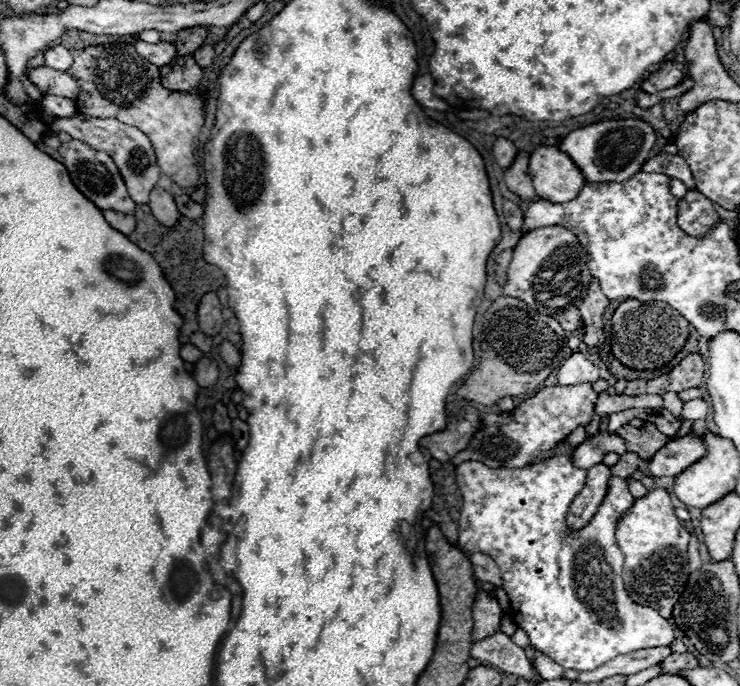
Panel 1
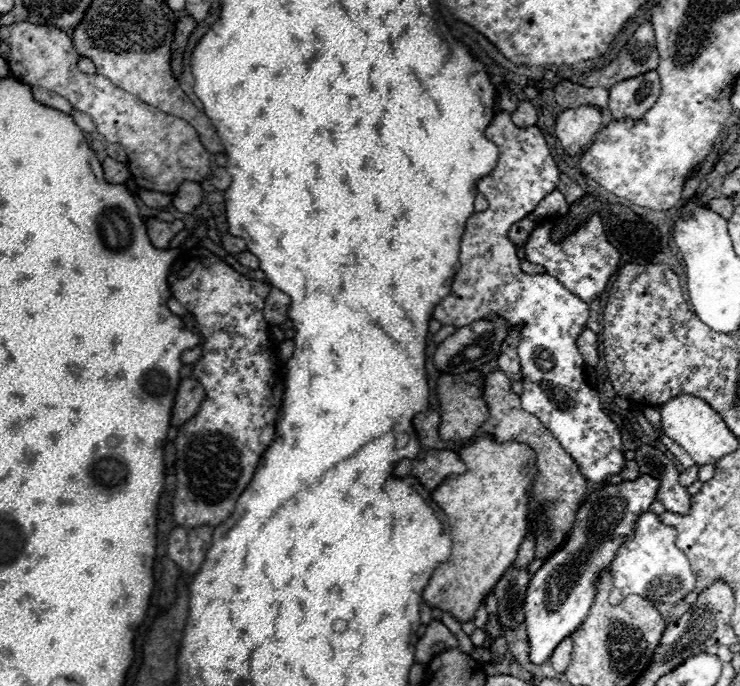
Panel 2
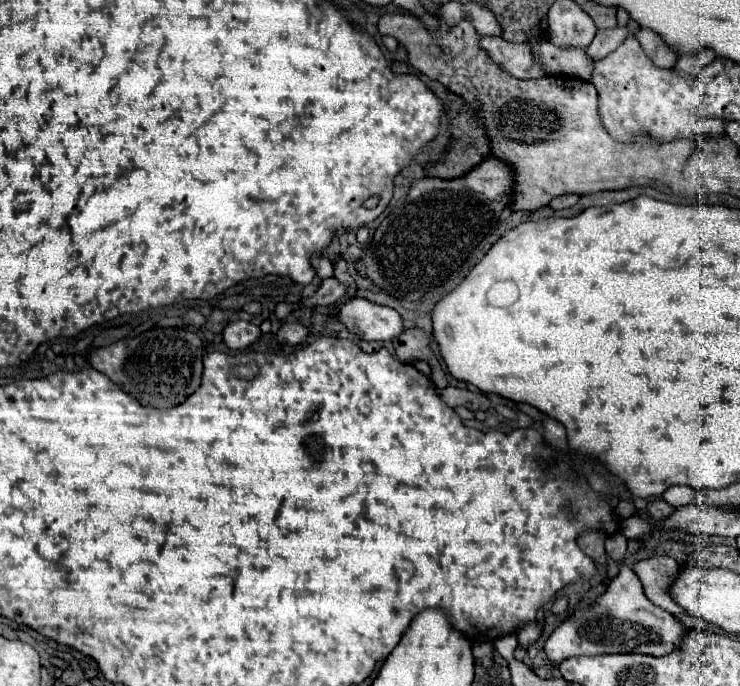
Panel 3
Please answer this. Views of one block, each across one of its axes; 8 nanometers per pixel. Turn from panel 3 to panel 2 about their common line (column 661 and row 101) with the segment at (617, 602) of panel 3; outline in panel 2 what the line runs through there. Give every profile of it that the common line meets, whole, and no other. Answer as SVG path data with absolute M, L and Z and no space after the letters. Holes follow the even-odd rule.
M656 70L622 80L608 90L608 112L614 120L640 120L660 96Z

